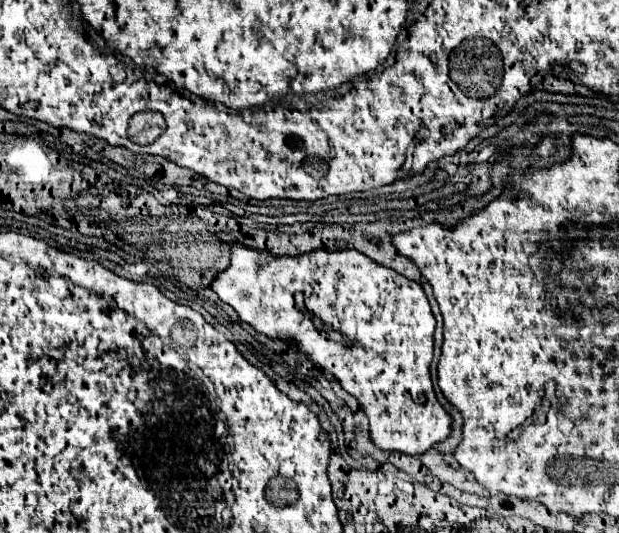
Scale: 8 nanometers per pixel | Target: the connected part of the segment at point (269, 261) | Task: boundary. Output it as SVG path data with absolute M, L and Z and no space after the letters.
M235 243L231 249L231 265L229 269L225 269L211 285L211 289L219 295L221 301L229 303L241 317L241 321L249 323L251 327L255 327L257 331L269 335L269 337L277 337L277 339L293 339L299 345L299 351L305 353L307 357L311 357L311 361L315 365L319 365L321 369L333 373L341 387L351 393L353 397L357 397L357 401L361 403L365 415L369 417L371 423L371 439L379 449L385 451L401 451L407 455L421 455L427 449L431 449L433 445L441 443L443 439L447 439L451 435L453 429L453 417L441 407L441 403L435 397L433 385L431 385L431 375L429 375L429 365L433 359L433 331L435 331L435 317L431 313L429 301L421 289L419 283L409 281L407 277L395 273L393 269L387 269L375 261L371 261L367 255L355 251L355 249L345 249L345 251L313 251L313 253L305 253L299 257L275 257L269 253L257 253L253 249L243 247L241 243Z

